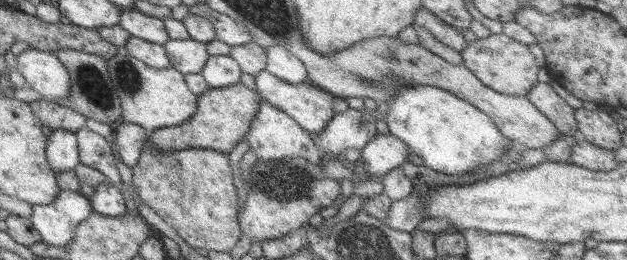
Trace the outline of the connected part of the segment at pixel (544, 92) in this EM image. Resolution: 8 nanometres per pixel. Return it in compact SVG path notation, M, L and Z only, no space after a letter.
M537 82L529 89L527 99L537 107L549 121L555 125L563 136L578 136L577 122L573 107L570 107L555 91L550 83Z

